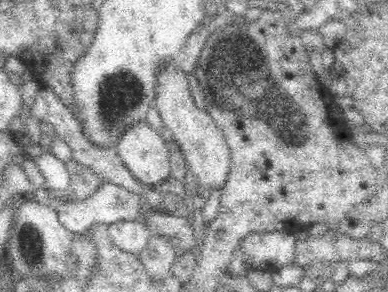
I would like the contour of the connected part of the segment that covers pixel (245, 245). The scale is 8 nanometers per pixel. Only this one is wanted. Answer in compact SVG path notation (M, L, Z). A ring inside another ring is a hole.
M276 230L248 235L240 247L251 266L274 271L278 266L294 263L295 241L294 234Z

